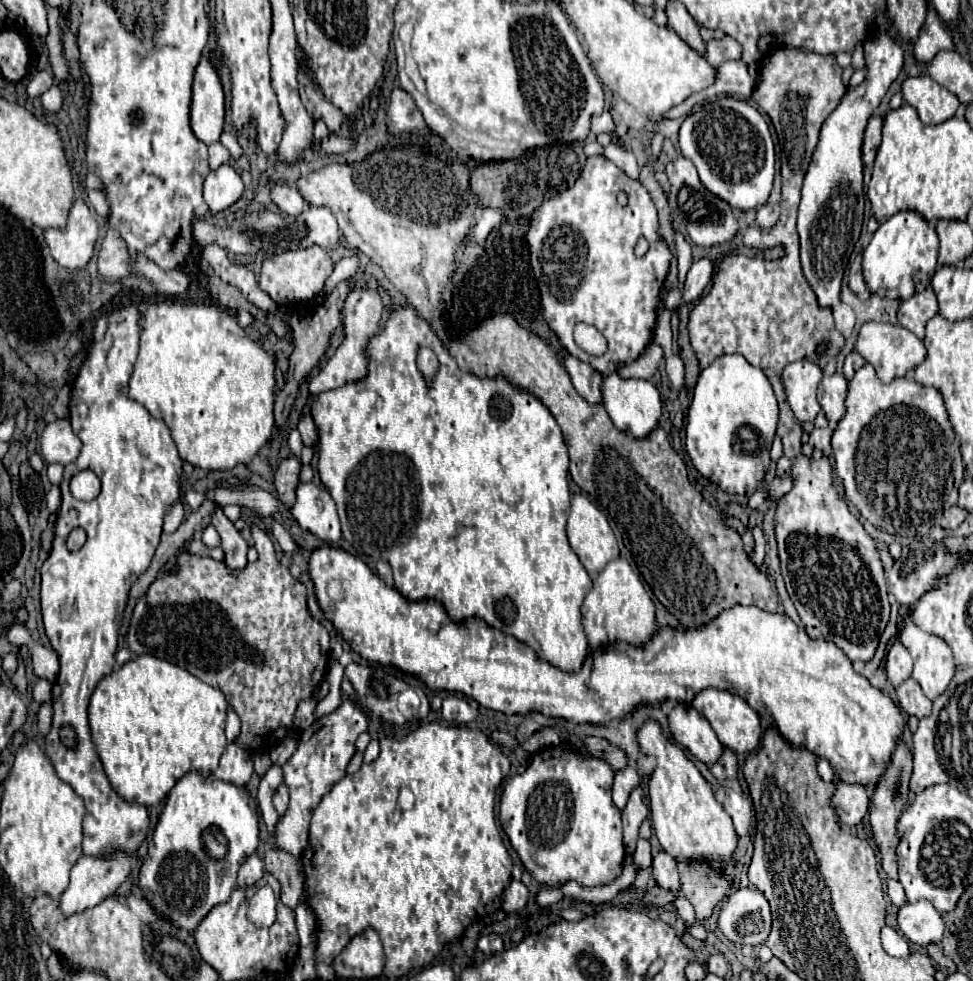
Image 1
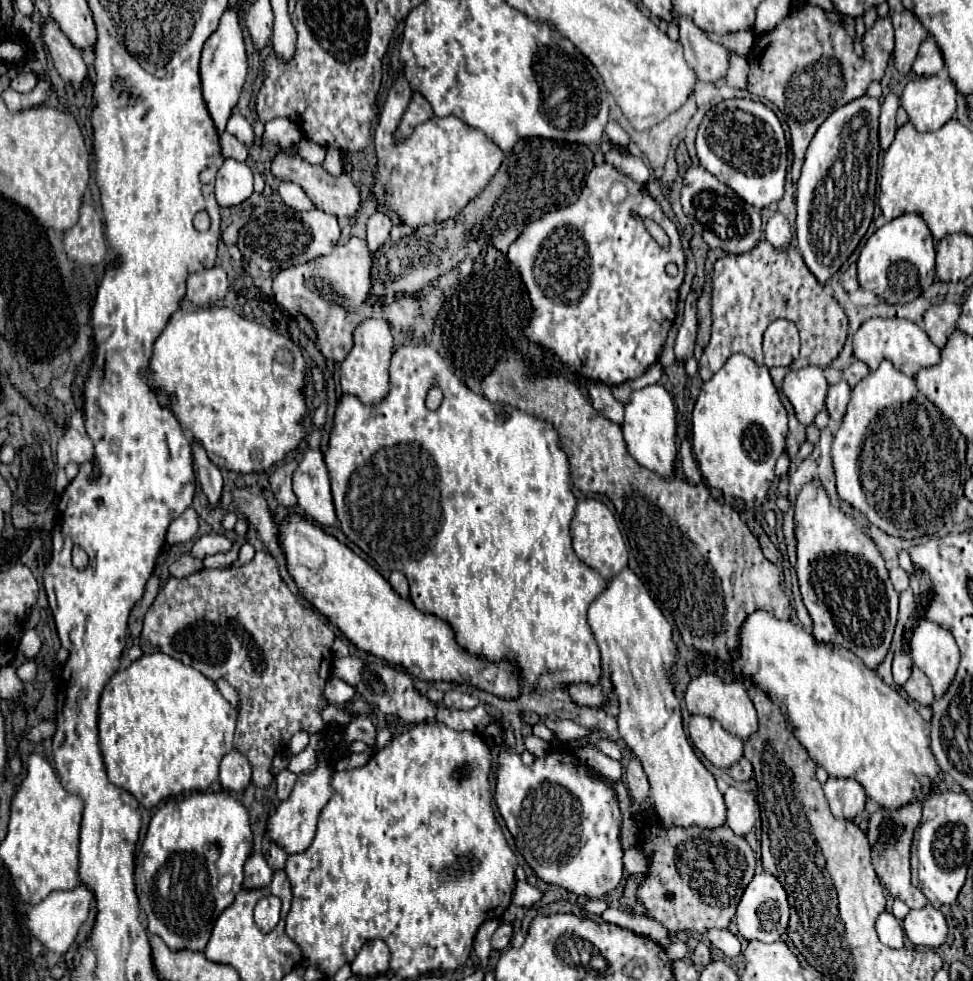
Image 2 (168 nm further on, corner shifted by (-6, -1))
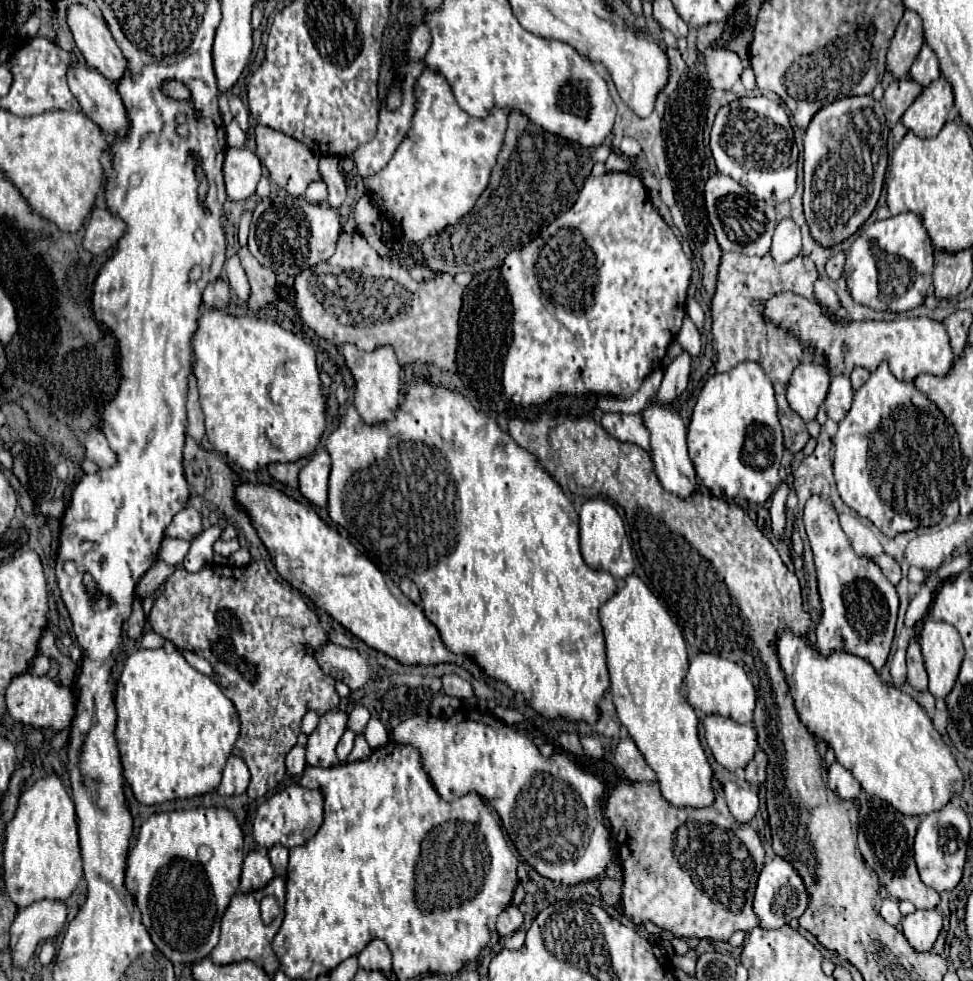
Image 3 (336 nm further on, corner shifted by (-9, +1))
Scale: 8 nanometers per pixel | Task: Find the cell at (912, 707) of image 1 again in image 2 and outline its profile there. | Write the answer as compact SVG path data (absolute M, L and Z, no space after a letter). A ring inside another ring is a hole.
M916 665L912 667L912 675L910 679L904 683L904 691L908 693L908 697L920 705L932 705L934 695L932 695L932 685L928 683L928 677L924 675L924 671L920 671Z

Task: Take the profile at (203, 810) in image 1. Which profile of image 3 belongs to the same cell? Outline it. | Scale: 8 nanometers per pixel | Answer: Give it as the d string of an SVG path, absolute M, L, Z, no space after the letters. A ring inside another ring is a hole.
M227 809L163 811L141 825L137 843L129 851L125 885L135 895L153 943L173 965L209 957L219 941L221 917L239 889L241 865L243 831L235 813Z

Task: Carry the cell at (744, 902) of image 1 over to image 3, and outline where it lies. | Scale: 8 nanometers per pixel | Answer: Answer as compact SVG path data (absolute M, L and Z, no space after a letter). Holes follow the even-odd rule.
M775 857L773 861L769 861L759 875L757 891L753 897L753 911L759 919L759 927L761 929L781 929L791 919L801 917L805 907L807 907L807 891L803 887L801 877L781 857Z

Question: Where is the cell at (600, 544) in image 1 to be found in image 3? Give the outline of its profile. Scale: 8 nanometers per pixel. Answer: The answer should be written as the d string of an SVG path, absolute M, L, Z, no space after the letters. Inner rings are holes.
M601 499L585 501L579 511L579 537L581 537L581 555L591 569L607 571L615 579L623 579L633 573L631 547L629 547L629 541L625 535L623 521L613 505L609 505L607 501L601 501Z

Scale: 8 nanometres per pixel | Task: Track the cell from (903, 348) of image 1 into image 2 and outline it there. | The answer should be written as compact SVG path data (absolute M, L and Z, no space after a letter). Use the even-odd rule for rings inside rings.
M868 319L854 335L854 357L864 361L872 371L882 359L888 359L898 371L914 377L920 367L940 363L940 349L928 339L926 331L908 319Z

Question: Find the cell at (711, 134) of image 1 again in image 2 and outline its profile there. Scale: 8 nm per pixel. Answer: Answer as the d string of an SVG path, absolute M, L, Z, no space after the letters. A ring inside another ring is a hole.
M728 99L712 107L696 137L696 151L700 165L730 185L746 203L758 209L776 203L784 195L788 145L780 119L760 101Z

